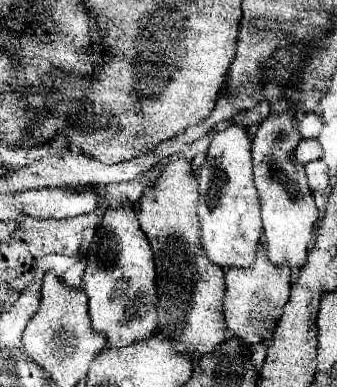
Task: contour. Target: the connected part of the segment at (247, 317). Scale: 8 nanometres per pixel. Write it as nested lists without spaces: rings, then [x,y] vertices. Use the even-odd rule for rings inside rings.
[[[259,246],[253,268],[229,268],[229,272],[225,272],[225,282],[227,296],[223,298],[223,318],[227,328],[247,346],[255,346],[259,342],[269,340],[281,318],[281,310],[289,300],[291,272],[287,268],[273,268],[273,264],[265,260],[265,248]]]

